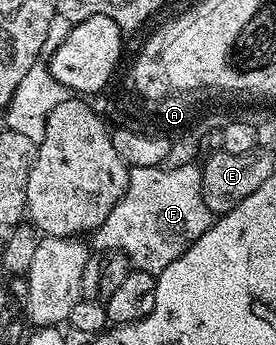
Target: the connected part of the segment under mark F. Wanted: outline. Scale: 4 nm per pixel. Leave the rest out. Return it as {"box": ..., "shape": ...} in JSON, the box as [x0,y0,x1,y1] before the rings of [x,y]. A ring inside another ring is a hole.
{"box":[91,163,215,276],"shape":[[[196,163],[175,169],[167,169],[162,165],[151,168],[130,167],[128,184],[123,196],[100,228],[94,231],[92,239],[94,242],[91,244],[96,251],[121,251],[127,255],[134,269],[156,276],[169,264],[174,263],[199,236],[203,236],[214,221],[215,216],[203,200],[201,169]]]}

